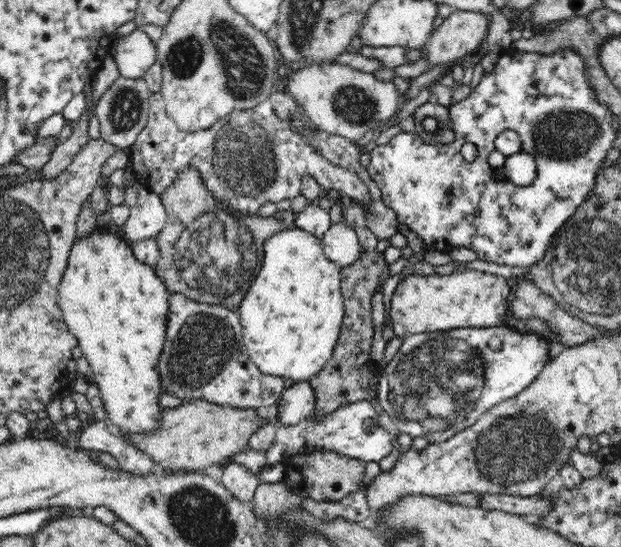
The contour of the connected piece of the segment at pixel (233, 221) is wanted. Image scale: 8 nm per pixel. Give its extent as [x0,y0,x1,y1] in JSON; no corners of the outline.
[152,167,295,310]

